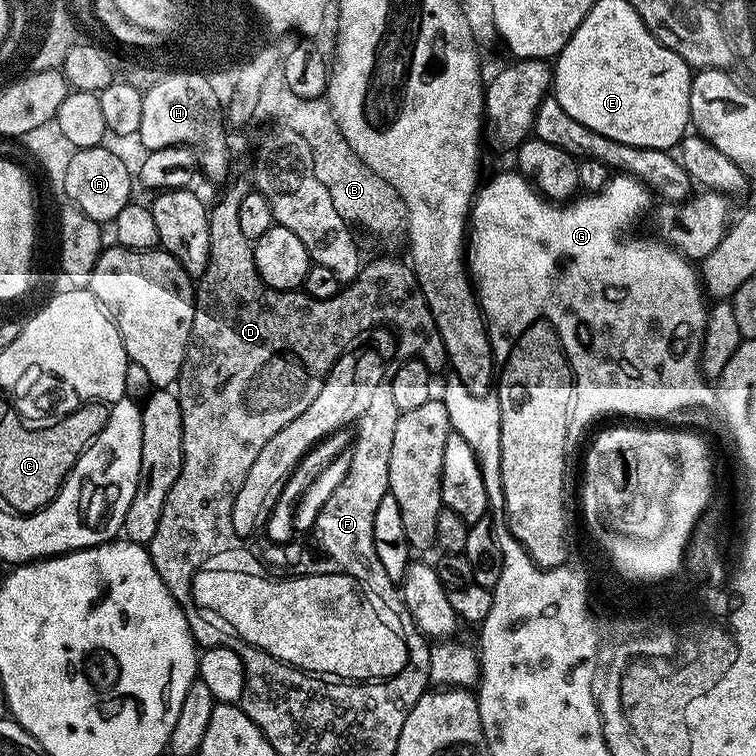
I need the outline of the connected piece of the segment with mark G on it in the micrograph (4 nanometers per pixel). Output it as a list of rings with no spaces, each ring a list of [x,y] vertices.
[[[519,171],[500,172],[493,180],[485,179],[479,185],[476,198],[472,202],[472,211],[468,217],[466,229],[466,271],[474,285],[474,291],[480,301],[480,310],[484,314],[484,323],[488,330],[490,346],[504,344],[508,348],[509,342],[517,340],[522,330],[530,327],[528,316],[537,320],[546,320],[556,326],[556,333],[562,344],[568,344],[568,351],[572,352],[570,360],[576,360],[574,372],[580,368],[580,377],[584,384],[595,380],[624,380],[624,388],[612,388],[612,384],[600,384],[600,392],[592,392],[592,396],[604,396],[604,404],[592,404],[596,412],[602,412],[606,417],[613,416],[645,416],[648,422],[660,422],[663,416],[672,416],[675,412],[684,412],[687,408],[704,408],[716,404],[715,387],[706,379],[700,370],[700,351],[704,341],[704,327],[708,325],[709,305],[704,304],[706,293],[700,279],[697,265],[687,260],[680,252],[675,252],[668,243],[659,239],[628,240],[628,231],[632,224],[636,224],[644,216],[648,207],[653,207],[653,193],[641,180],[627,174],[609,175],[608,181],[591,194],[580,194],[575,198],[560,203],[549,200],[547,196],[540,195],[532,186],[532,182]]]

